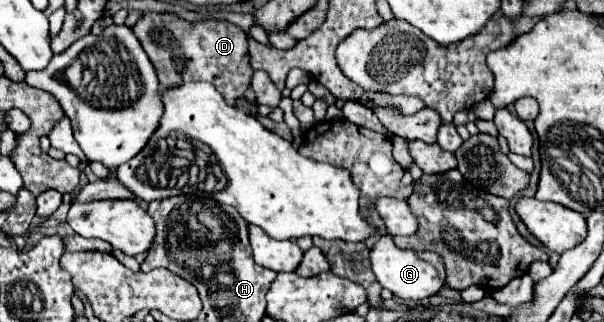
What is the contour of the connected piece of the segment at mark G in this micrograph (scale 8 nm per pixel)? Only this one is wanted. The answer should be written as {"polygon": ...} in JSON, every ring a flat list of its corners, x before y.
{"polygon":[[379,238,371,248,371,266,379,284,393,292,401,300,423,300,439,292,445,282,445,266,439,254,401,250,393,244,393,238]]}

